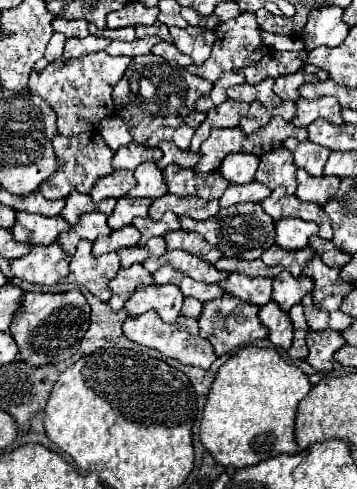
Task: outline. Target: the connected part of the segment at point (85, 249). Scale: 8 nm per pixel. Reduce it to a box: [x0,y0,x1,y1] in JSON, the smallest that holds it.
[65,240,119,302]

